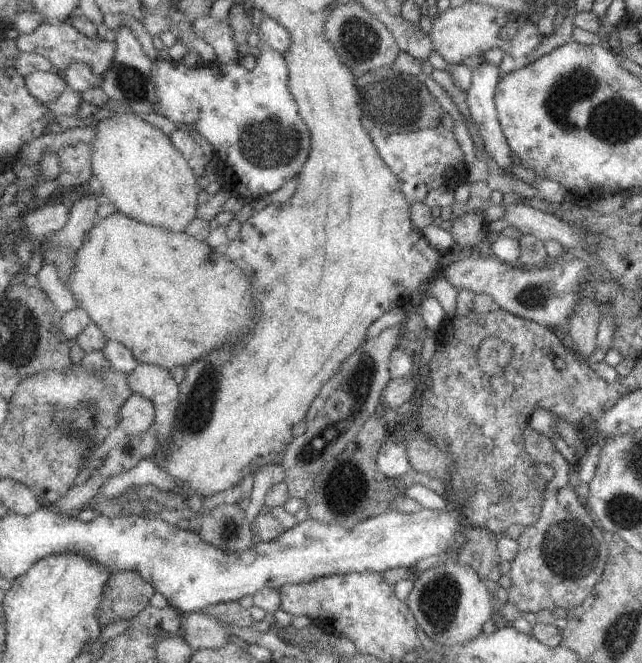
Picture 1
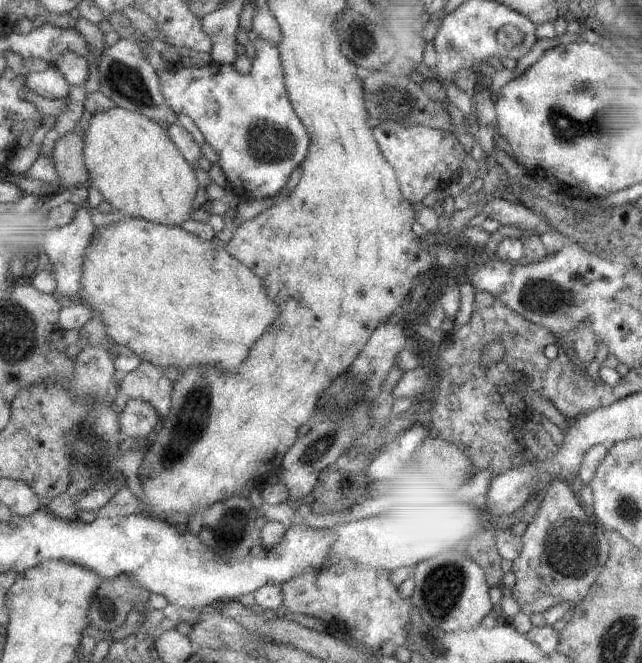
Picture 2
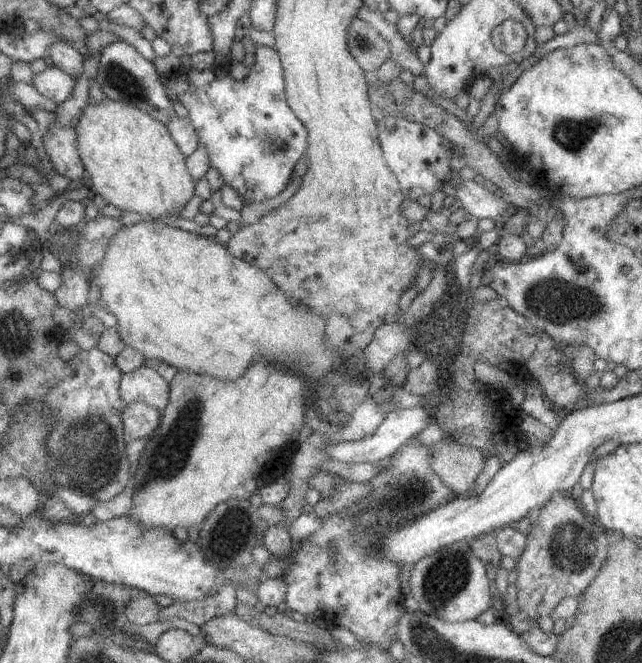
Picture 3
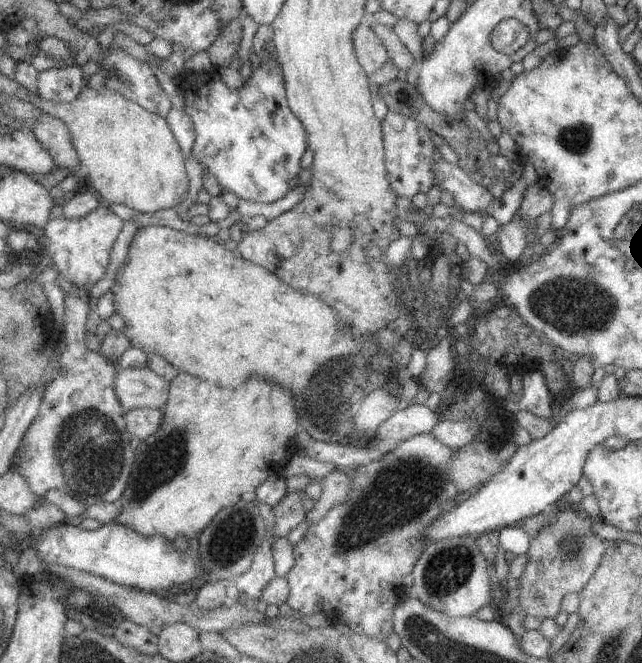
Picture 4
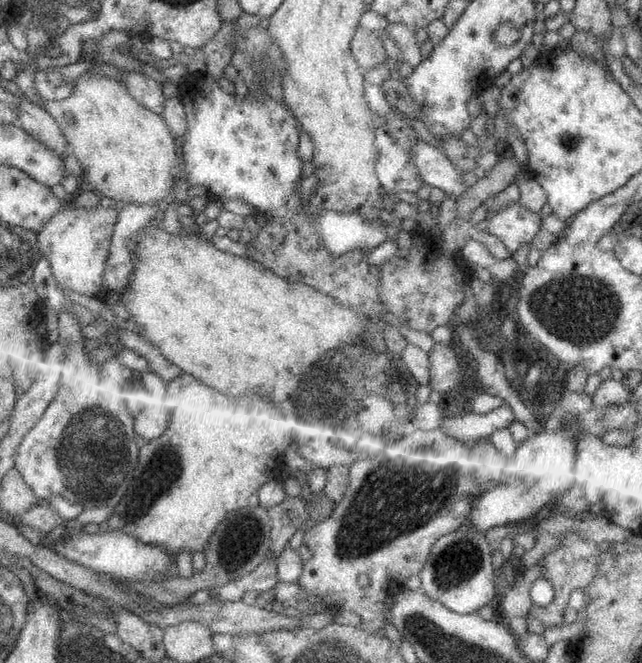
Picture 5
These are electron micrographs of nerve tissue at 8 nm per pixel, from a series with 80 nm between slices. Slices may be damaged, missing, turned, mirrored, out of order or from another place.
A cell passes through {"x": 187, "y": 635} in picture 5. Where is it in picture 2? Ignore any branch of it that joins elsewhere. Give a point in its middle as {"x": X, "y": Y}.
{"x": 174, "y": 649}

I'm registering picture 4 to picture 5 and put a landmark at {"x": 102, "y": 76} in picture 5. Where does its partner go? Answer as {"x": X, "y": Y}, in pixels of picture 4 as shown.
{"x": 106, "y": 77}

